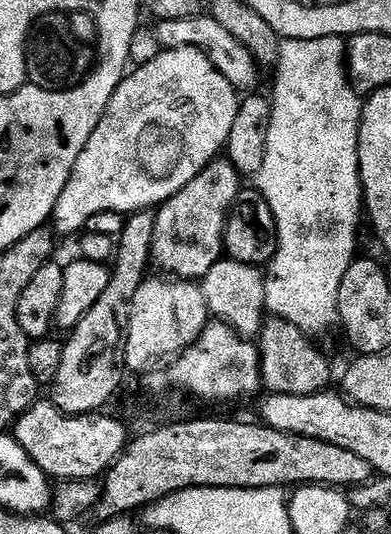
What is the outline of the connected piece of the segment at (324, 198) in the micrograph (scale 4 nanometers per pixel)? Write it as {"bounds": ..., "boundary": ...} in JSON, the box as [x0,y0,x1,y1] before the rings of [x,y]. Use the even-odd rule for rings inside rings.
{"bounds":[254,36,362,338],"boundary":[[[342,36],[284,40],[274,72],[276,85],[270,91],[272,117],[266,134],[266,162],[262,162],[262,170],[254,178],[256,191],[270,202],[278,230],[278,248],[266,266],[264,306],[275,319],[290,322],[309,338],[317,338],[337,327],[340,283],[358,256],[356,235],[360,232],[360,216],[362,220],[358,162],[362,96],[348,78],[346,40]]]}

